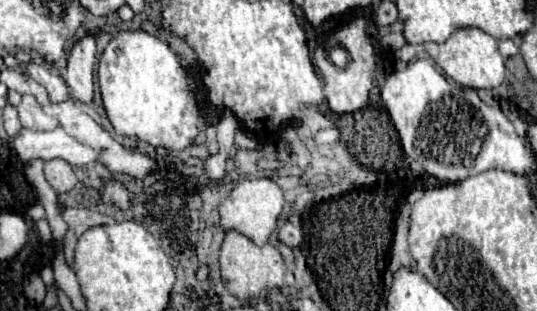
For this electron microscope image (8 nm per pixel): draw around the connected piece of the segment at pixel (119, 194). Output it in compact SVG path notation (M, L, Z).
M110 180L106 186L102 186L102 194L104 194L104 202L114 204L122 210L126 210L132 204L130 202L130 192L126 190L126 186L116 182L116 180Z

